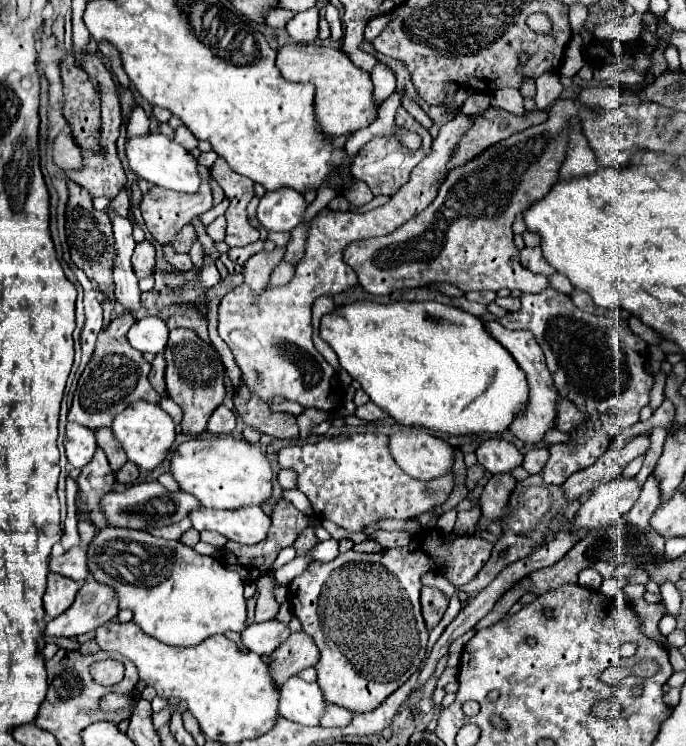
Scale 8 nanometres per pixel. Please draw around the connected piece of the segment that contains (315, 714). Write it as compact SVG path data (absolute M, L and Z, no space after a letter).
M288 678L280 688L280 716L302 726L318 726L326 712L326 698L316 682Z

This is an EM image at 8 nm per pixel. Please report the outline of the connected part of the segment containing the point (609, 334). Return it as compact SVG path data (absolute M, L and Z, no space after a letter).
M544 288L538 294L522 294L520 300L522 300L522 308L518 312L506 312L504 316L494 318L494 320L510 330L522 328L522 330L534 332L538 344L544 350L548 370L556 382L560 396L570 398L588 416L588 420L584 422L584 426L580 430L570 432L572 442L550 446L550 460L544 466L542 478L546 484L562 486L568 476L592 466L610 448L610 442L624 428L638 422L640 410L642 410L642 406L648 404L648 394L650 394L650 388L654 382L654 378L646 372L648 344L628 328L626 320L606 318L606 316L596 316L596 314L584 312L572 304L570 296L566 296L554 288Z

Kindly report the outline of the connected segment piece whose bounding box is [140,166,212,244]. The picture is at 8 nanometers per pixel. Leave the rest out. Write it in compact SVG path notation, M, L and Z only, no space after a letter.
M198 166L198 172L202 176L202 186L196 194L180 194L180 192L158 188L158 186L152 186L148 190L148 194L144 194L144 198L140 202L140 210L142 210L146 230L154 236L156 242L160 242L160 244L172 242L184 224L188 224L194 216L200 216L202 212L208 212L212 208L212 192L208 188L210 172L206 166Z

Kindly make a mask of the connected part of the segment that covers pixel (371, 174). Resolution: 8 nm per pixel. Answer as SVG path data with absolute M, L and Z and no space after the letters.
M398 108L396 112L396 126L398 128L404 128L404 130L410 130L410 132L418 132L422 136L422 146L418 150L408 150L396 136L376 136L374 140L370 140L362 150L360 154L356 156L354 164L352 164L352 174L354 178L358 180L364 180L368 184L368 188L372 190L372 194L396 194L398 188L402 184L406 184L406 180L410 178L410 172L412 168L430 152L430 146L432 146L432 136L428 134L428 130L418 122L414 120L404 108Z

